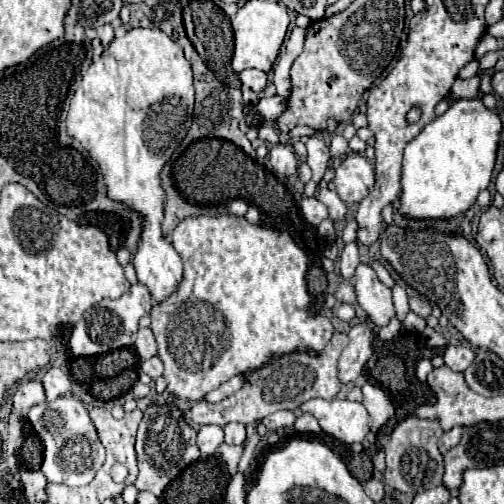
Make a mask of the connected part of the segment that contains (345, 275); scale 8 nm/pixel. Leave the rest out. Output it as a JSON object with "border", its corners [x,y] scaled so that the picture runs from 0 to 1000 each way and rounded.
{"border":[[[690,482],[683,490],[683,498],[675,502],[675,518],[671,522],[675,522],[679,554],[694,554],[702,546],[702,538],[706,538],[710,522],[714,522],[714,514],[710,514],[710,486],[706,482]]]}

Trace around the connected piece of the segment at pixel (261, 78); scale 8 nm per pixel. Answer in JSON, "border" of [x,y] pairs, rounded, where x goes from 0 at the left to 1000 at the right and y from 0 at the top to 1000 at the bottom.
{"border":[[[488,137],[488,141],[476,145],[476,161],[480,161],[480,169],[488,169],[488,173],[496,173],[500,181],[516,185],[516,181],[528,173],[532,153],[528,153],[524,141],[512,141],[512,137]]]}

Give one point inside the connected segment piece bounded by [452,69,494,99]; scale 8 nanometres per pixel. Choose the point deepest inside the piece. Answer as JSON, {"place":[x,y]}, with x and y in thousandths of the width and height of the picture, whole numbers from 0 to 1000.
{"place":[927,175]}

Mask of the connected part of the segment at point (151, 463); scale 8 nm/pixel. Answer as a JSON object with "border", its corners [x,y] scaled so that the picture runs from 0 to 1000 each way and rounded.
{"border":[[[337,800],[325,804],[294,804],[286,815],[286,831],[274,843],[270,867],[270,907],[274,907],[274,950],[266,966],[274,974],[302,974],[306,982],[321,982],[329,962],[361,938],[381,915],[397,907],[397,891],[389,883],[389,851],[373,843],[361,827],[361,815]]]}

